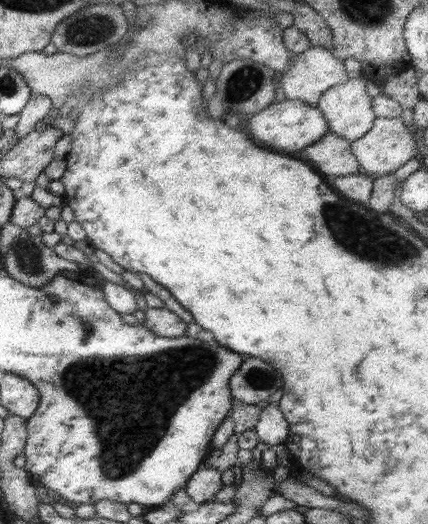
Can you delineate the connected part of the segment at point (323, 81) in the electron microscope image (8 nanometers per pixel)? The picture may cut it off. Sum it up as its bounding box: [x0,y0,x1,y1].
[276,45,348,107]

